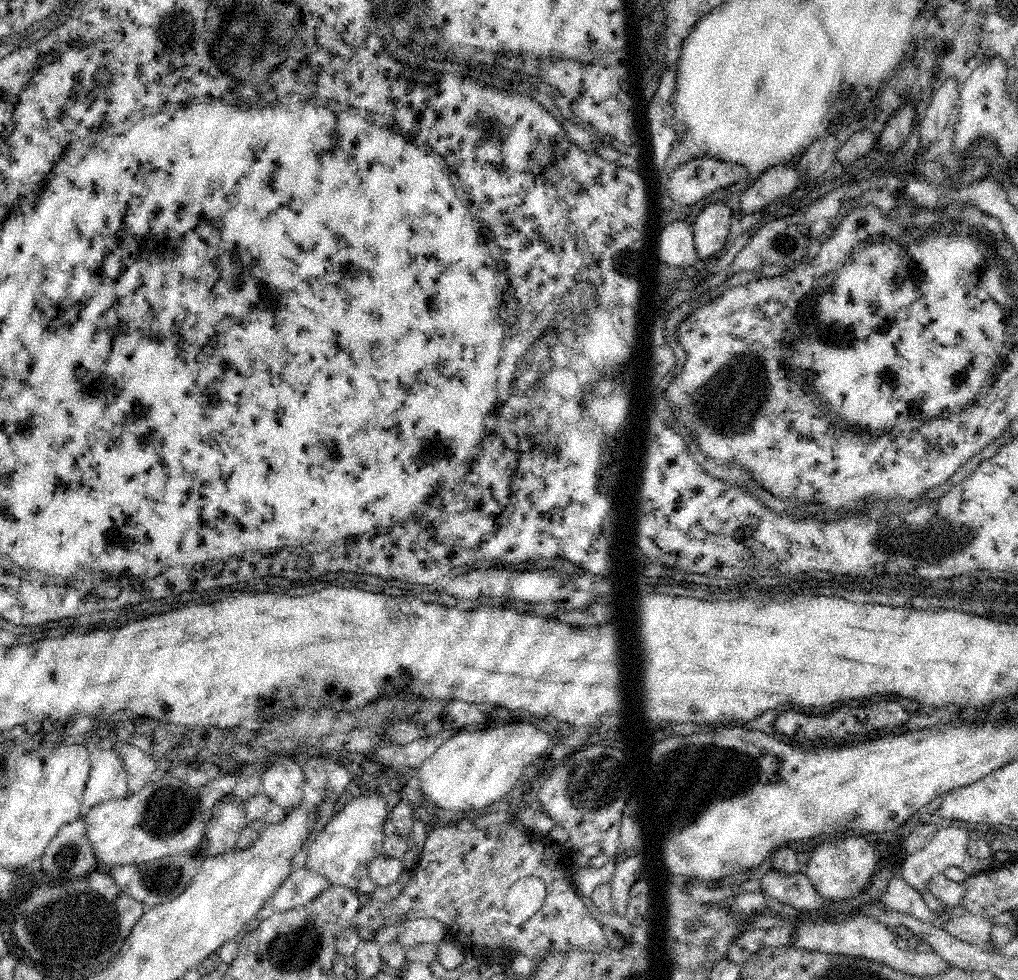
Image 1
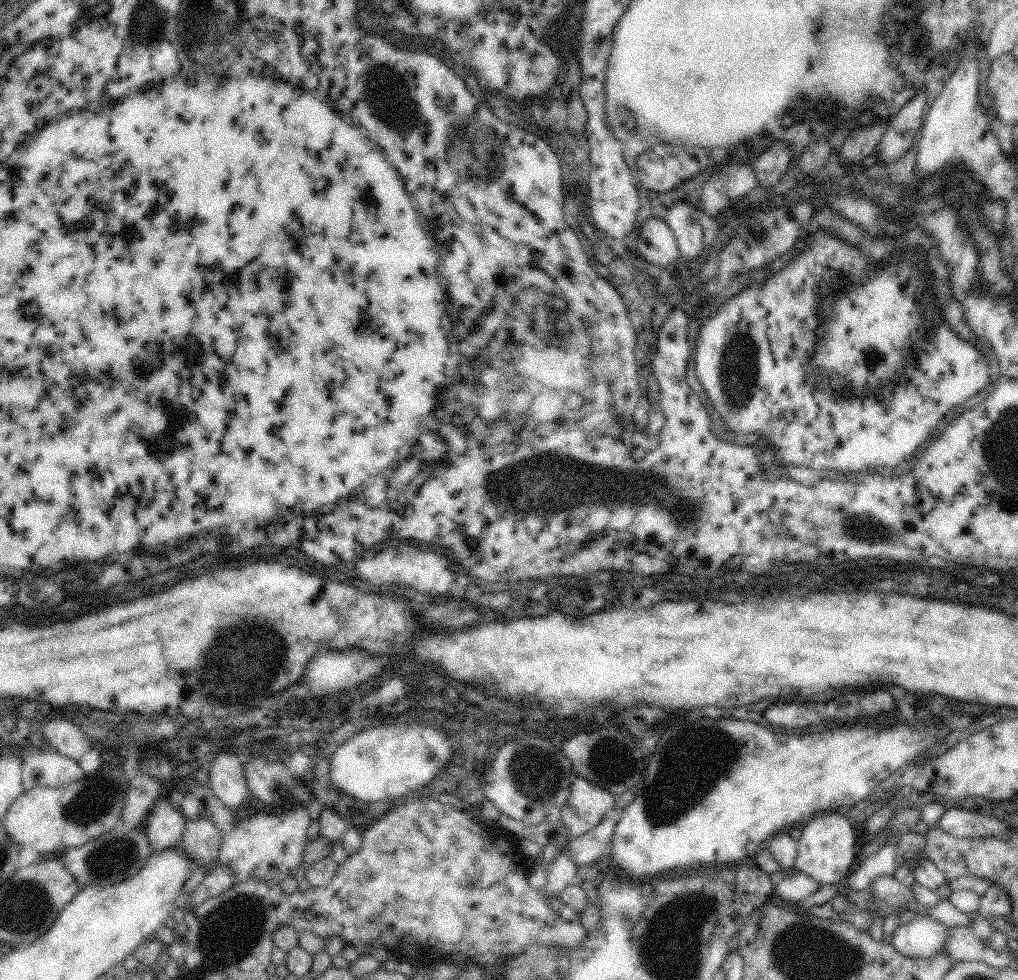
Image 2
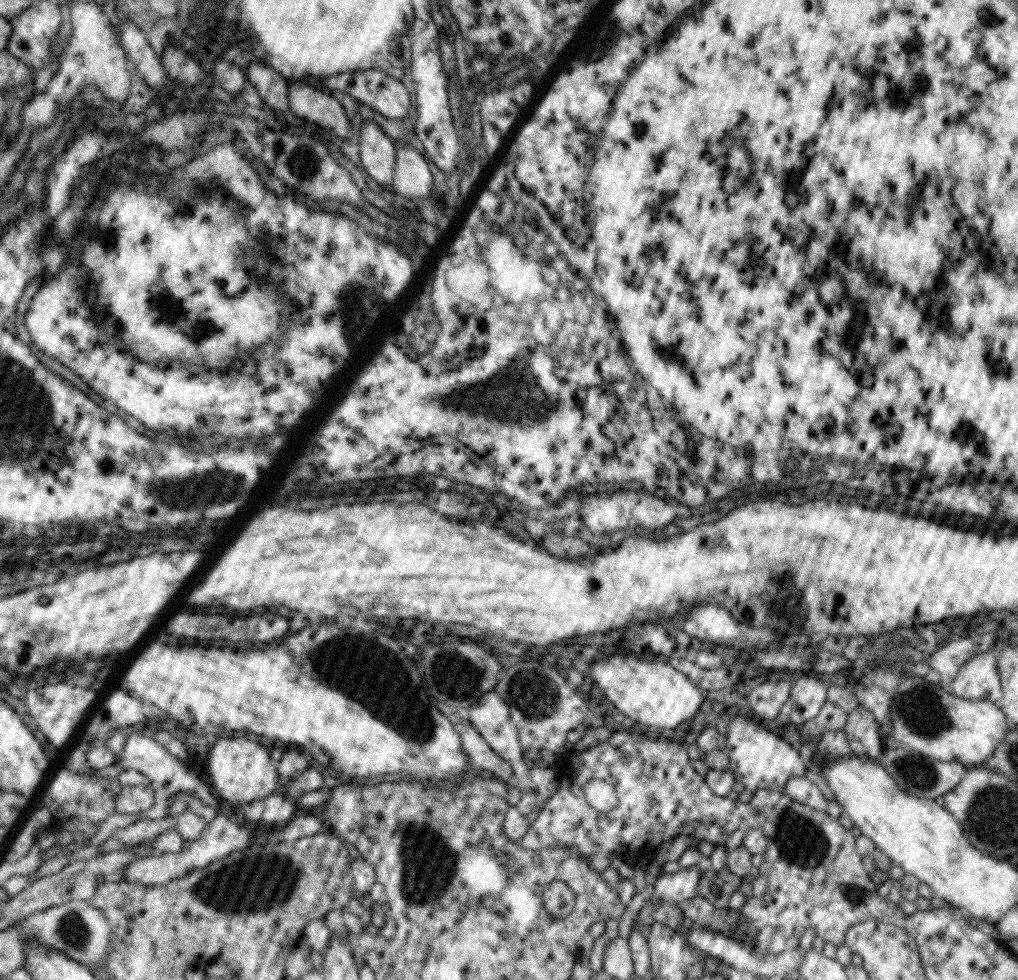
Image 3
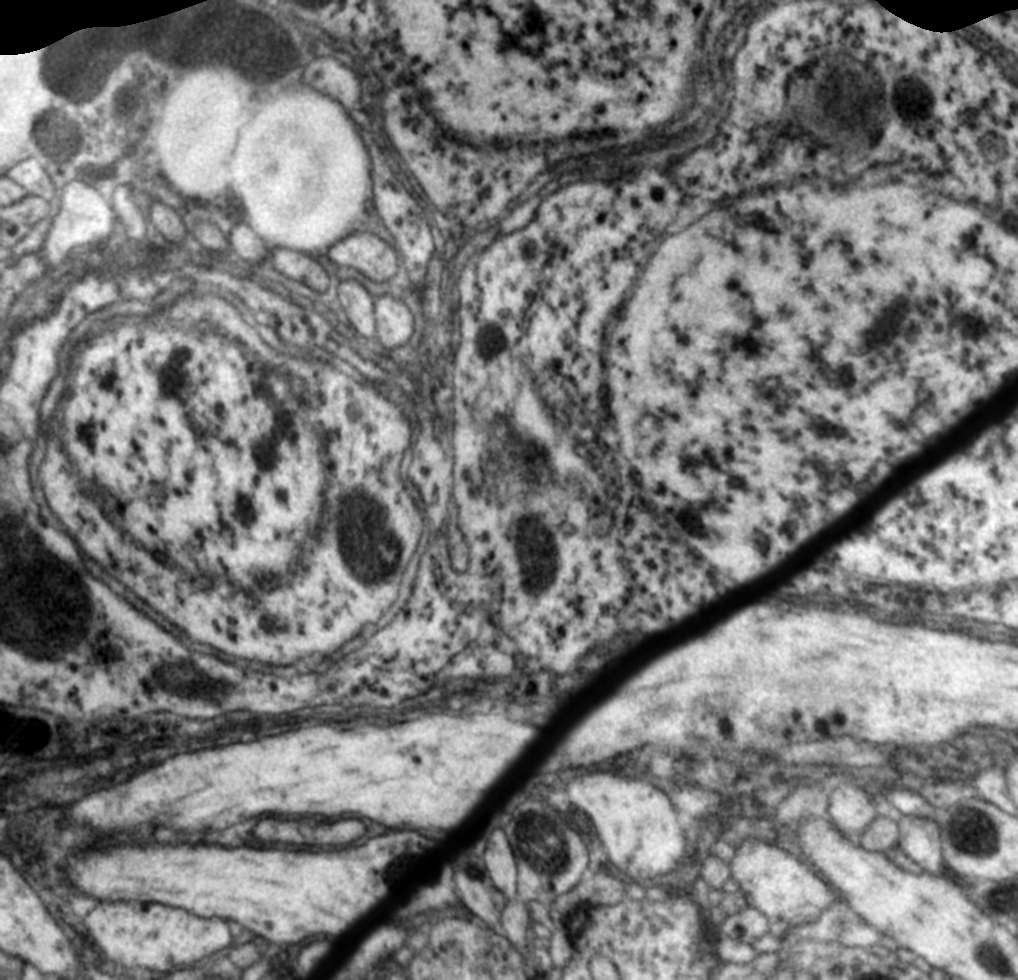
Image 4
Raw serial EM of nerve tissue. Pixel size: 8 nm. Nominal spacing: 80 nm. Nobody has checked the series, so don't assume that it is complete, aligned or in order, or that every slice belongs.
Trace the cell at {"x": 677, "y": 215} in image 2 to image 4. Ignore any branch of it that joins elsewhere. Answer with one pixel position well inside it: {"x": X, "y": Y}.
{"x": 358, "y": 304}

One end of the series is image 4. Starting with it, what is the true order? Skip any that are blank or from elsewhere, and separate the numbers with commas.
4, 1, 3, 2

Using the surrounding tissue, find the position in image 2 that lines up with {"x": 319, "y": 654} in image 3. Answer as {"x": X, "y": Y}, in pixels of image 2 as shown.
{"x": 740, "y": 741}

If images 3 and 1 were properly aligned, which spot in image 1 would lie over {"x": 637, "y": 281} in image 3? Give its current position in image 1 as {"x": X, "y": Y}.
{"x": 463, "y": 374}

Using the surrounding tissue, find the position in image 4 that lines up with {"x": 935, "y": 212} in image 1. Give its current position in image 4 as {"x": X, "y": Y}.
{"x": 143, "y": 318}

